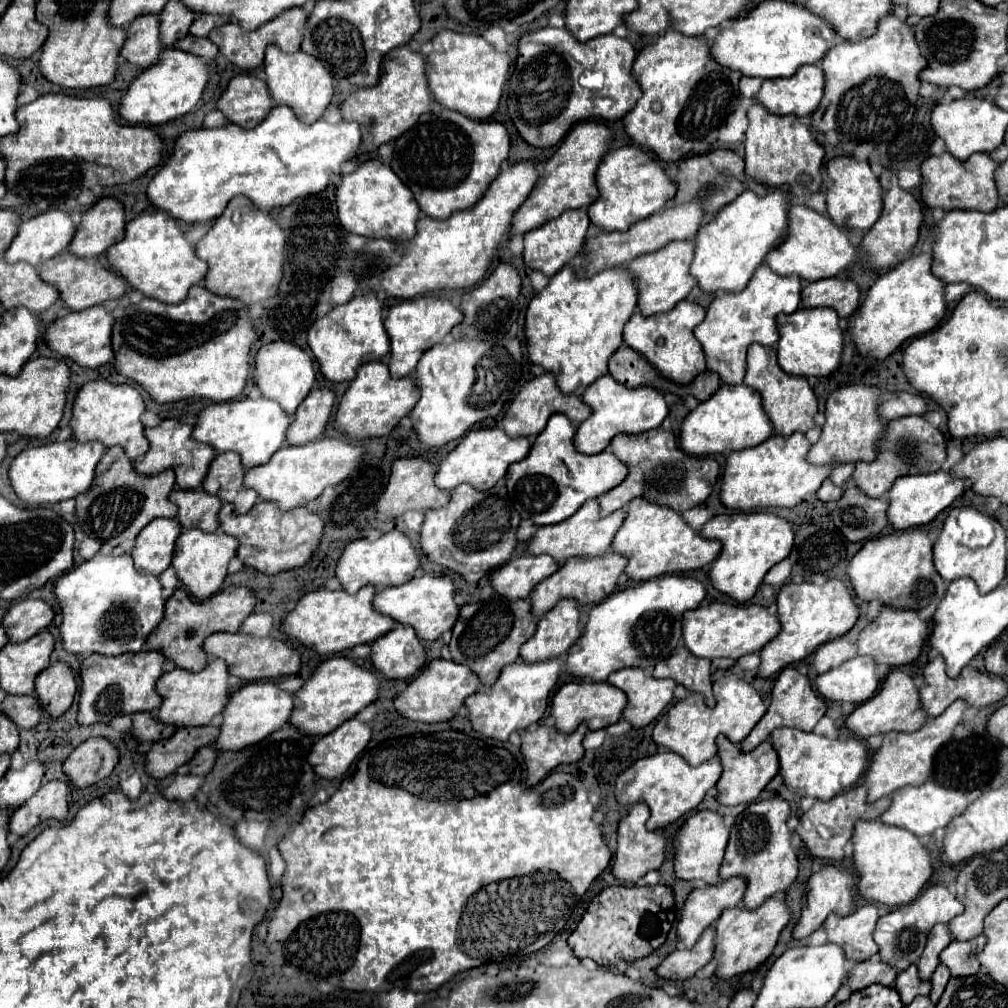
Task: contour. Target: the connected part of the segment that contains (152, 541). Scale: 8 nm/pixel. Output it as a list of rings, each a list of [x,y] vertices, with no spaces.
[[[154,519],[136,537],[132,549],[134,567],[140,573],[160,575],[172,565],[176,539],[182,533],[182,525],[176,519]]]

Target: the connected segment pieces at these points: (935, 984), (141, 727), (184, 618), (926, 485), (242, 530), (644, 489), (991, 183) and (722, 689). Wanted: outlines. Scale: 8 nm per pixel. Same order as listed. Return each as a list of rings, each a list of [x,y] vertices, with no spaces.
[[[938,965],[934,975],[932,975],[932,991],[930,991],[930,999],[936,1003],[940,999],[940,995],[944,993],[946,985],[948,985],[948,979],[950,979],[950,971],[944,967],[944,965]]]
[[[142,711],[142,713],[136,713],[134,715],[132,735],[138,741],[158,741],[162,729],[164,729],[164,723],[160,723],[152,713]]]
[[[234,585],[226,587],[202,603],[198,599],[192,599],[180,587],[166,601],[164,619],[156,627],[156,631],[152,631],[152,635],[148,637],[148,647],[154,651],[160,651],[166,659],[174,661],[176,667],[182,667],[188,671],[202,671],[208,659],[208,653],[202,649],[204,639],[216,631],[230,631],[230,633],[238,631],[240,625],[246,621],[246,617],[254,613],[256,603],[258,599],[254,591],[248,587],[234,587]]]
[[[934,471],[926,475],[908,475],[900,477],[894,487],[888,493],[888,519],[894,525],[894,529],[910,529],[924,523],[930,523],[940,511],[944,511],[954,499],[958,499],[966,489],[966,481],[960,477],[954,477],[954,473],[946,471]]]
[[[262,499],[246,515],[238,515],[234,505],[224,503],[220,509],[220,529],[240,539],[238,557],[244,561],[244,565],[254,567],[266,575],[278,575],[282,571],[302,567],[306,561],[310,561],[320,545],[324,521],[318,513],[312,513],[306,507],[282,511],[278,503]]]
[[[662,427],[646,433],[630,433],[630,435],[620,433],[612,439],[608,451],[618,455],[618,459],[622,459],[628,465],[630,473],[620,485],[616,485],[598,499],[602,515],[622,509],[634,497],[644,497],[676,511],[692,509],[706,501],[720,475],[720,467],[714,459],[688,455],[686,451],[680,449],[676,435],[672,431],[664,431]]]
[[[942,153],[942,155],[934,155],[928,157],[922,163],[922,187],[920,187],[920,195],[922,201],[934,209],[940,207],[944,211],[954,211],[954,209],[976,209],[976,211],[984,211],[990,213],[998,207],[998,187],[996,187],[996,169],[998,163],[984,153],[976,153],[972,155],[966,163],[956,159],[950,153]]]
[[[724,675],[716,681],[716,699],[716,707],[708,707],[704,695],[700,693],[692,693],[678,701],[666,715],[658,719],[652,733],[654,743],[666,745],[670,751],[684,757],[690,765],[700,765],[706,759],[716,757],[716,735],[728,735],[732,743],[740,743],[766,713],[766,705],[758,691],[738,675]]]

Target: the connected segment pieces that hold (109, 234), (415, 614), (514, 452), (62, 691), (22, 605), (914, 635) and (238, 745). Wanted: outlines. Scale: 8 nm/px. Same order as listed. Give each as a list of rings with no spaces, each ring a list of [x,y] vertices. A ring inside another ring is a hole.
[[[102,197],[84,213],[78,225],[78,235],[74,235],[74,243],[70,243],[68,249],[78,257],[88,259],[102,255],[110,245],[122,241],[124,235],[124,205],[114,197]]]
[[[424,573],[420,577],[414,577],[412,581],[400,585],[400,587],[386,587],[374,597],[374,607],[382,611],[384,615],[392,617],[398,623],[412,625],[416,635],[424,641],[438,639],[444,631],[450,631],[454,623],[458,621],[460,607],[454,601],[456,587],[450,575],[432,575]]]
[[[500,427],[472,429],[470,433],[466,433],[462,437],[458,447],[454,451],[450,451],[450,455],[442,461],[442,465],[436,473],[436,485],[446,491],[452,491],[454,487],[458,487],[462,483],[470,483],[478,491],[488,491],[506,475],[506,469],[512,463],[522,461],[530,453],[530,447],[532,447],[532,443],[528,437],[510,437]]]
[[[54,661],[36,677],[36,697],[46,713],[52,717],[60,717],[70,709],[76,695],[76,677],[68,663]]]
[[[24,599],[8,609],[4,615],[4,627],[10,641],[26,641],[46,629],[54,621],[54,609],[42,599]]]
[[[884,605],[880,615],[860,633],[856,643],[858,655],[870,655],[876,659],[876,663],[884,665],[908,665],[920,655],[924,641],[930,637],[930,627],[932,623],[922,619],[914,609],[896,609]]]
[[[256,681],[240,687],[236,693],[232,693],[230,703],[224,709],[224,721],[222,721],[222,733],[214,747],[218,751],[238,751],[244,747],[250,747],[266,735],[272,735],[274,731],[282,729],[286,723],[290,723],[290,715],[294,709],[294,695],[280,689],[272,681]]]

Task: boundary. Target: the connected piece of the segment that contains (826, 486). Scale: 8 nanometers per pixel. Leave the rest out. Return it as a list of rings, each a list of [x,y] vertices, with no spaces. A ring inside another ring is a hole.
[[[826,479],[822,483],[822,487],[816,491],[816,497],[824,503],[830,503],[830,501],[838,501],[842,497],[842,487],[836,487],[830,479]]]

